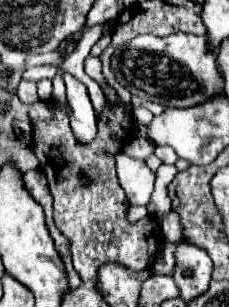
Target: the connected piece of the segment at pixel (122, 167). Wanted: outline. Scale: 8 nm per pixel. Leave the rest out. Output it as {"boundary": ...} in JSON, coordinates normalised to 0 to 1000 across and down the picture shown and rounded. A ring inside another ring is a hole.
{"boundary":[[[546,502],[520,508],[511,560],[520,560],[520,599],[528,612],[546,612],[568,668],[633,671],[668,625],[677,567],[633,541],[624,521],[590,521]]]}

